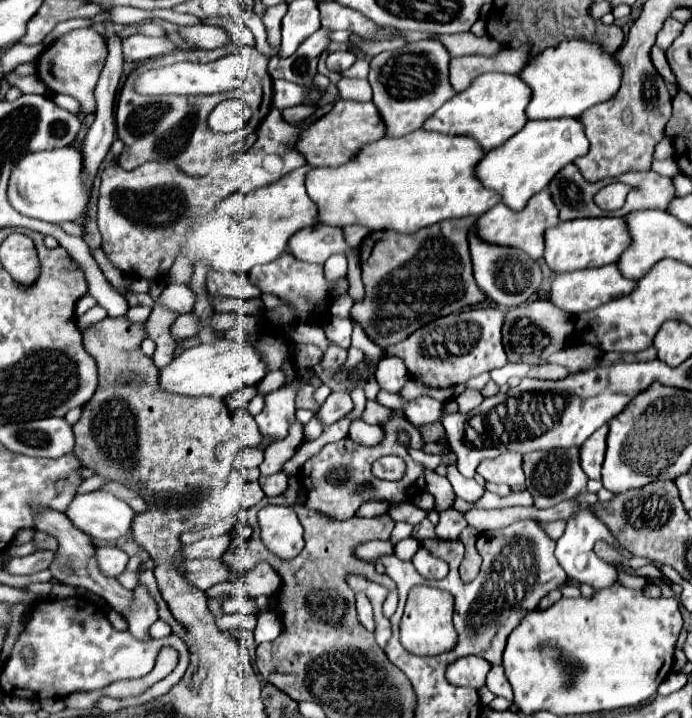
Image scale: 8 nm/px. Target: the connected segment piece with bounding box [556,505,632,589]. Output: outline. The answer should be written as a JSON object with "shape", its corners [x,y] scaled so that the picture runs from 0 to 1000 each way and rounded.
{"shape":[[[838,703],[838,712],[832,714],[832,720],[829,720],[827,726],[821,726],[815,745],[806,751],[806,759],[803,759],[803,779],[806,779],[806,784],[812,787],[812,792],[818,795],[818,801],[821,801],[824,806],[838,809],[838,812],[850,812],[850,815],[855,815],[858,820],[873,820],[876,815],[884,815],[884,809],[890,809],[890,792],[887,792],[884,787],[879,787],[879,784],[873,784],[870,779],[864,779],[861,770],[855,767],[855,762],[858,762],[858,756],[861,756],[864,751],[873,751],[876,756],[882,756],[887,765],[893,765],[893,767],[902,770],[905,776],[913,776],[908,767],[902,767],[902,765],[890,756],[890,751],[887,751],[887,748],[882,745],[882,740],[879,740],[879,734],[876,734],[870,726],[864,726],[858,714],[853,714],[850,703]]]}

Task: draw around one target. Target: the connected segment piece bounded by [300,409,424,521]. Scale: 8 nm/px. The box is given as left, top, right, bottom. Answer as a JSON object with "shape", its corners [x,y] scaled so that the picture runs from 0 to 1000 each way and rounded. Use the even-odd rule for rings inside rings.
{"shape":[[[566,570],[566,578],[552,589],[555,597],[555,611],[540,620],[540,623],[529,623],[520,617],[512,617],[506,609],[497,609],[486,617],[474,617],[465,623],[465,628],[460,634],[451,634],[439,650],[436,650],[436,678],[442,684],[442,699],[439,706],[452,712],[468,712],[480,720],[488,720],[491,726],[500,726],[506,720],[512,720],[517,701],[526,701],[532,695],[558,695],[564,701],[584,701],[587,695],[595,695],[595,689],[601,689],[610,681],[610,670],[613,670],[613,650],[607,645],[601,645],[592,634],[590,625],[584,620],[578,620],[572,614],[572,600],[584,597],[592,603],[592,623],[613,623],[613,611],[610,603],[604,597],[598,597],[592,592],[590,584],[584,584],[584,572],[581,570]],[[552,634],[575,634],[587,642],[590,653],[587,662],[578,670],[552,670],[543,667],[535,659],[538,645],[552,636]]]}

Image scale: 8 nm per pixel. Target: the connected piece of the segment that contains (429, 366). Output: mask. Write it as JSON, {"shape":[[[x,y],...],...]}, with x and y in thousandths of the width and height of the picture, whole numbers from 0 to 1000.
{"shape":[[[717,428],[705,430],[679,430],[659,439],[639,442],[613,458],[595,464],[595,469],[558,486],[558,494],[575,494],[587,503],[587,511],[595,525],[613,531],[621,539],[653,539],[673,533],[676,528],[728,511],[731,492],[725,483],[725,450],[728,436]]]}

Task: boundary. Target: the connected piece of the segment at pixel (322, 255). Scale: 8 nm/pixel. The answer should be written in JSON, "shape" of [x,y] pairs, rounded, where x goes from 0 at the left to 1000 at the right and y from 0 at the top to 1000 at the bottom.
{"shape":[[[460,311],[454,316],[434,319],[419,330],[416,352],[442,366],[468,366],[477,355],[500,352],[506,344],[497,333],[494,316],[480,316]]]}

